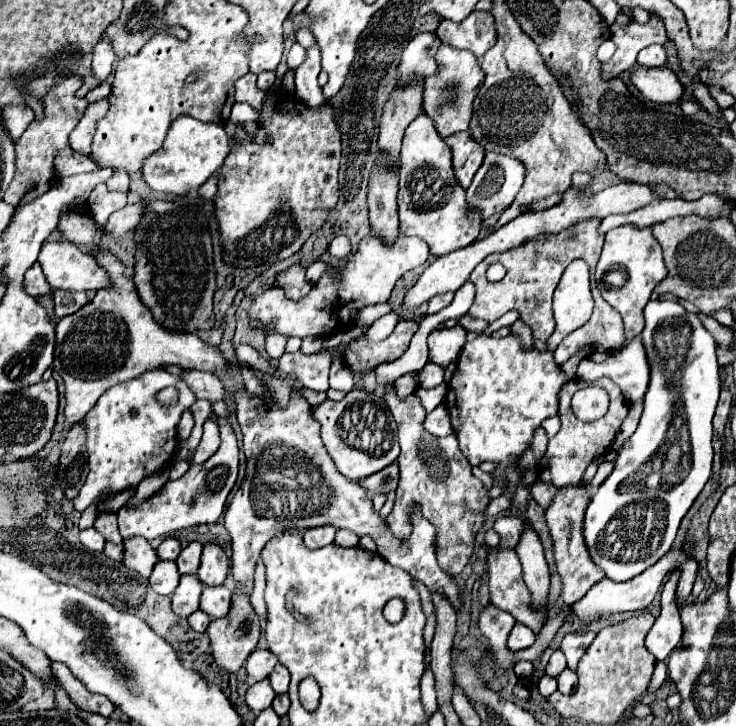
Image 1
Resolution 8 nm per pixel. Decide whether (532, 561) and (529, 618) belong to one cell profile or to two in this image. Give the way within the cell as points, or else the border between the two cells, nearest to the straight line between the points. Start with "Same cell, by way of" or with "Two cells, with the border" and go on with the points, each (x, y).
Two cells, with the border (515, 549), (523, 565), (523, 580), (525, 580), (525, 584), (527, 584), (527, 588), (530, 590), (532, 605), (537, 609)

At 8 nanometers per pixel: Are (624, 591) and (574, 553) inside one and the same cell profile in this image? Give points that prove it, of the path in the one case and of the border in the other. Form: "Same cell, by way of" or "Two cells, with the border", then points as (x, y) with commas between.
Two cells, with the border (570, 607), (575, 602), (581, 600), (581, 598), (584, 598), (586, 593), (598, 581), (606, 577)

